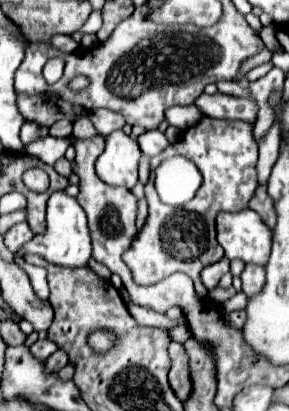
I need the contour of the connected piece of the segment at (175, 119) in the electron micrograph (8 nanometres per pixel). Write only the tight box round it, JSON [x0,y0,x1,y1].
[164,106,202,130]

